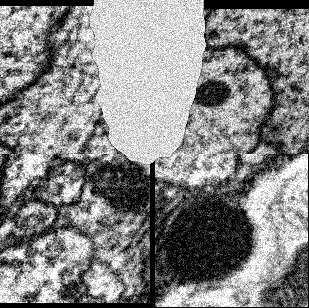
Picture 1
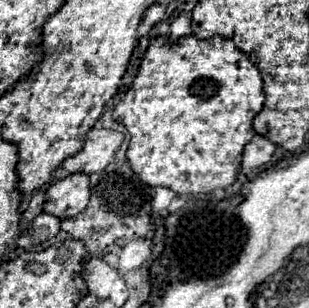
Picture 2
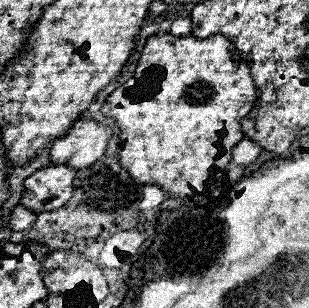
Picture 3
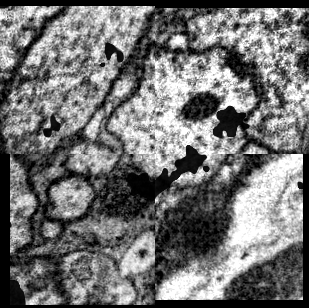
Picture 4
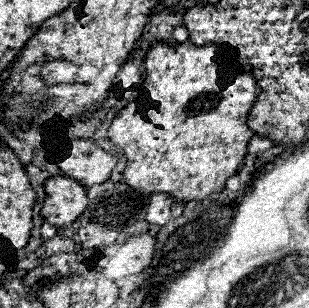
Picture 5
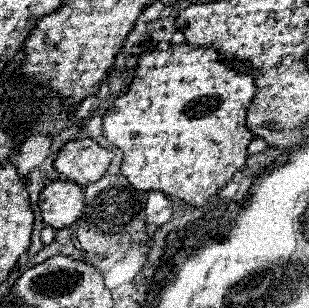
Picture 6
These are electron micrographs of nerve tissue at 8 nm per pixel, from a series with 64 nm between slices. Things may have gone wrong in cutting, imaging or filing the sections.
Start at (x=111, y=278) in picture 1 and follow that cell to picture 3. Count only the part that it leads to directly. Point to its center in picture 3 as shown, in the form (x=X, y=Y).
(x=67, y=272)

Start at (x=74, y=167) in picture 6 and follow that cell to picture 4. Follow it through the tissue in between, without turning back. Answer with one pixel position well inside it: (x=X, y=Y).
(x=97, y=154)

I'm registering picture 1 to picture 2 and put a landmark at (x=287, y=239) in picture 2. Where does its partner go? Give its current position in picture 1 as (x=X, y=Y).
(x=289, y=241)

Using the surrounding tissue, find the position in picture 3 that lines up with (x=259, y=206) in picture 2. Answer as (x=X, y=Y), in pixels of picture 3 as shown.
(x=242, y=210)

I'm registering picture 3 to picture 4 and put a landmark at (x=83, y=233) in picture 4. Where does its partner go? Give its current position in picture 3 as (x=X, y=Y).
(x=57, y=229)

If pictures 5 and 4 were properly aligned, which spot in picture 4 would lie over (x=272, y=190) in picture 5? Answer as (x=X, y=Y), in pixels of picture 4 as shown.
(x=266, y=185)

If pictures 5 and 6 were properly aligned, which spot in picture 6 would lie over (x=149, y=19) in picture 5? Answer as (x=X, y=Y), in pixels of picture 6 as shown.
(x=143, y=22)

